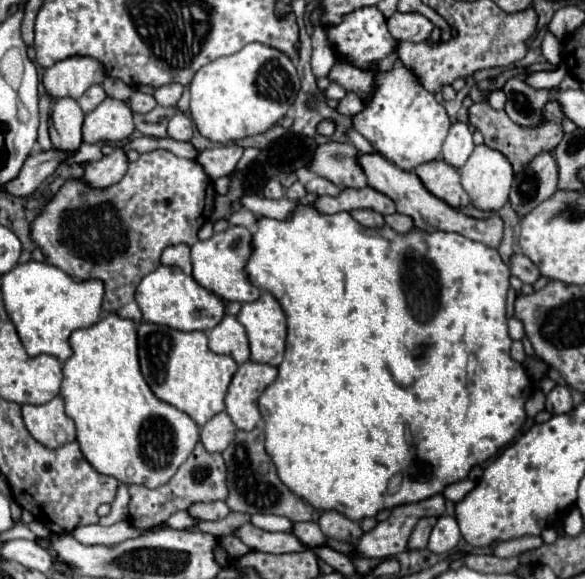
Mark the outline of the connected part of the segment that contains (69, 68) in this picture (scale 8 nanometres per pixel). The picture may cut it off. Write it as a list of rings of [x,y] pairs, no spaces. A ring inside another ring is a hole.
[[[71,56],[55,62],[43,74],[47,94],[57,98],[79,98],[89,86],[105,80],[105,66],[91,56]]]

